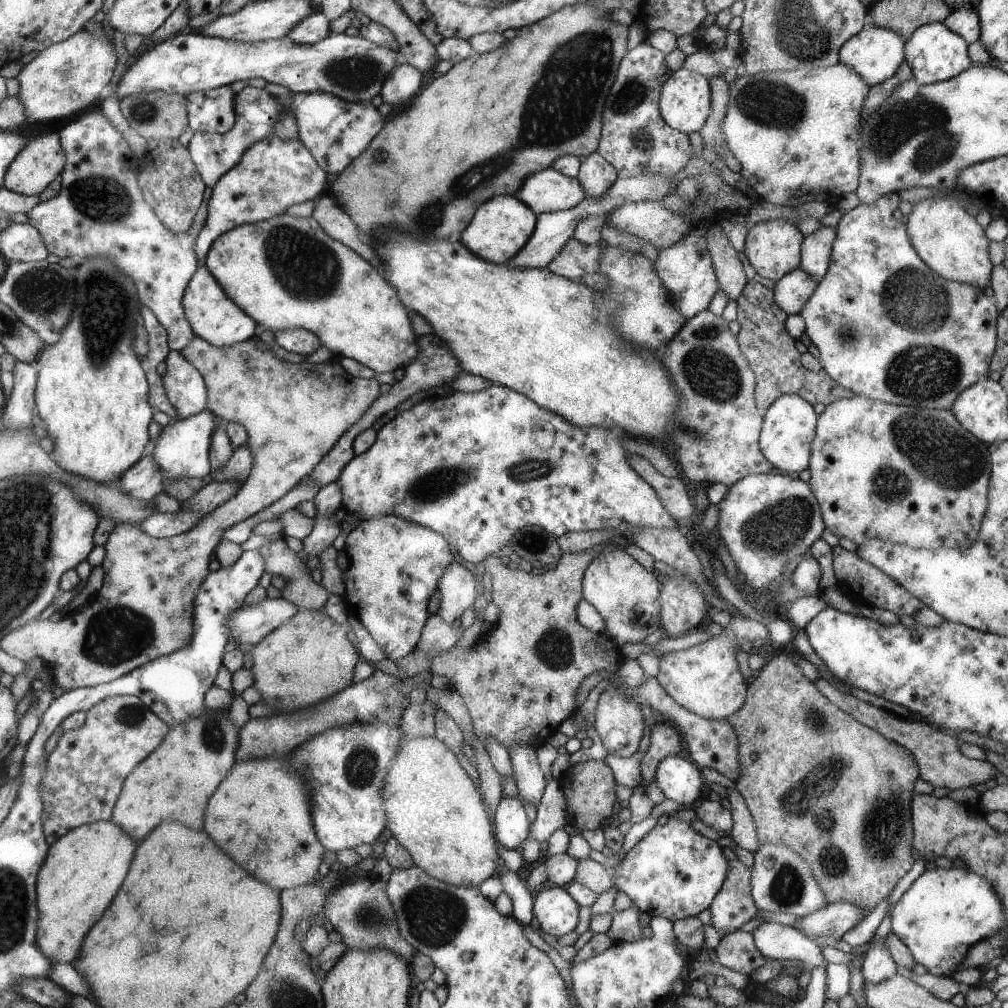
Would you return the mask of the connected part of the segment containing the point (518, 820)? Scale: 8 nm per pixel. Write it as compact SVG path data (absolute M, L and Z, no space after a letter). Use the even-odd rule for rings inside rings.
M501 797L494 810L497 842L505 849L517 849L527 838L530 821L523 804L513 797Z

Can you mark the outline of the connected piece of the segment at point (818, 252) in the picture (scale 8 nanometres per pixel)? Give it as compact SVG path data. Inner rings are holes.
M821 224L816 231L804 236L804 240L801 242L798 267L812 275L817 282L826 273L835 235L835 227Z

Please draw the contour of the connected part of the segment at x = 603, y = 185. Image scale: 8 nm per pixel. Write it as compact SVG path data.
M596 152L579 160L580 165L575 177L583 188L584 197L601 196L618 177L616 170Z

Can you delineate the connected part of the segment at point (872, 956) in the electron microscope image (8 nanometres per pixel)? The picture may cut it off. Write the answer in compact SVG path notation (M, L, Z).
M873 939L867 942L868 948L860 970L864 982L866 981L869 985L879 984L896 973L895 964L884 942L875 944Z

